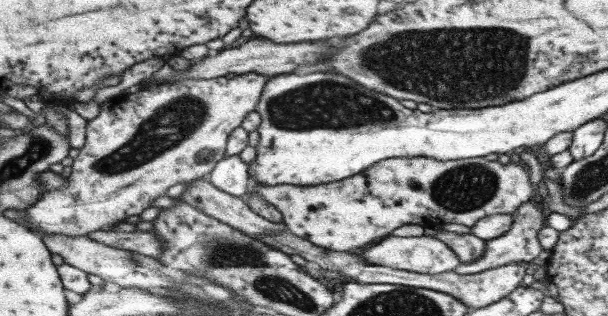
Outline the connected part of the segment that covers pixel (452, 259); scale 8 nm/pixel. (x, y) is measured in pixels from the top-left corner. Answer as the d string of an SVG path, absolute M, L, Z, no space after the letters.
M427 235L412 237L385 236L383 239L366 246L359 256L362 256L370 264L427 275L454 271L461 263L459 257L445 242L435 238L435 236Z

